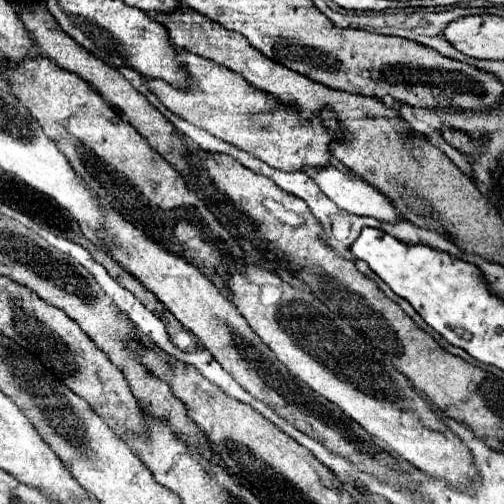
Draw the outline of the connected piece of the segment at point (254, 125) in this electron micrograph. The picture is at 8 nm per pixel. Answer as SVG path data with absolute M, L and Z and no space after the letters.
M180 51L176 55L176 61L188 73L188 85L184 89L174 87L162 79L144 77L148 89L174 115L206 129L214 137L224 139L268 163L270 167L282 171L302 171L306 167L316 169L330 165L332 155L328 153L328 145L332 135L340 131L340 125L336 123L332 113L328 113L328 109L324 109L326 121L302 121L294 107L278 103L260 89L252 89L252 85L248 85L244 77L236 77L236 73L232 73L230 69L218 67L212 61L188 51Z

